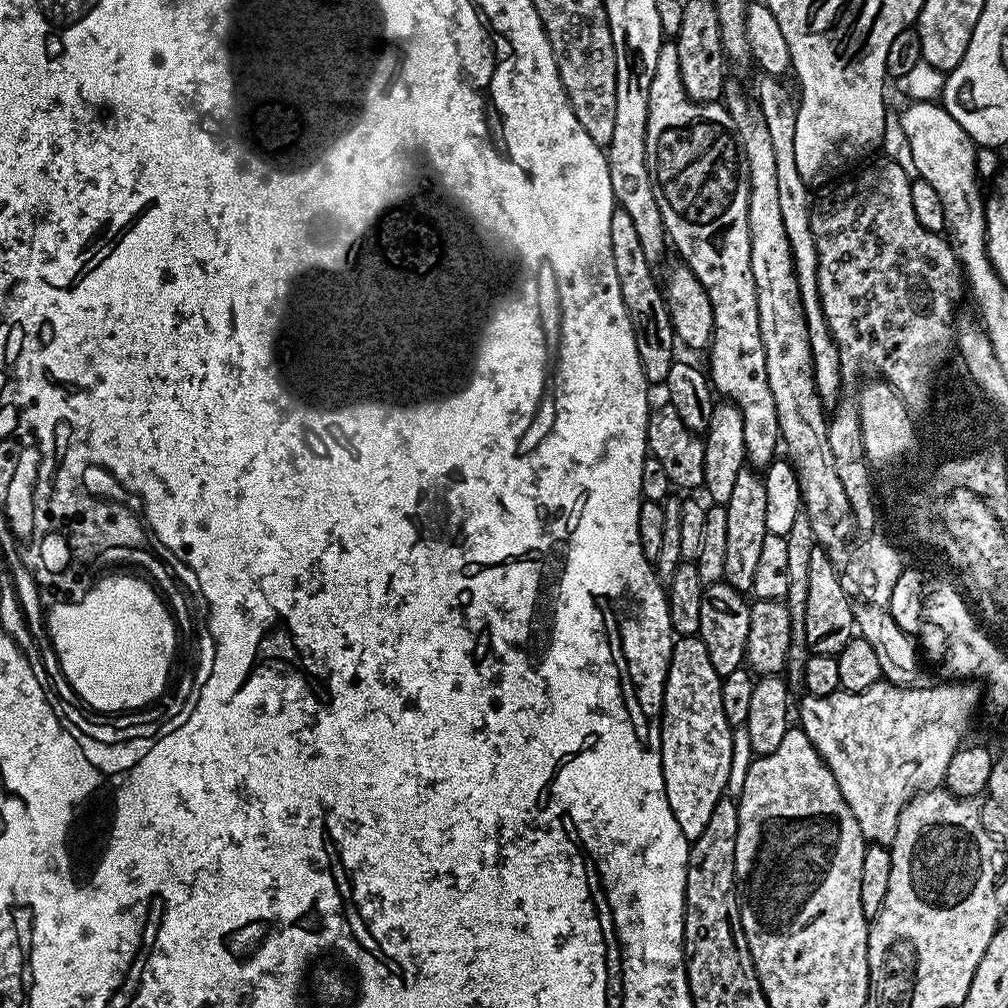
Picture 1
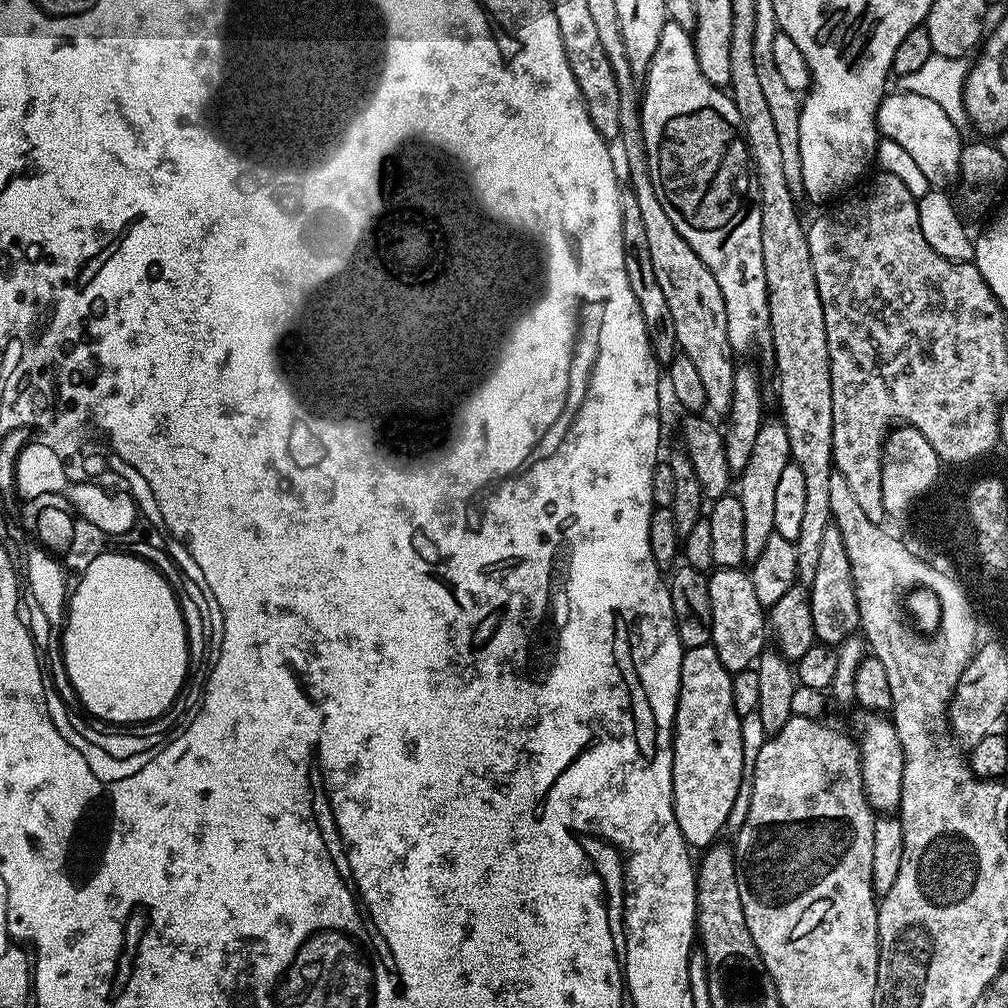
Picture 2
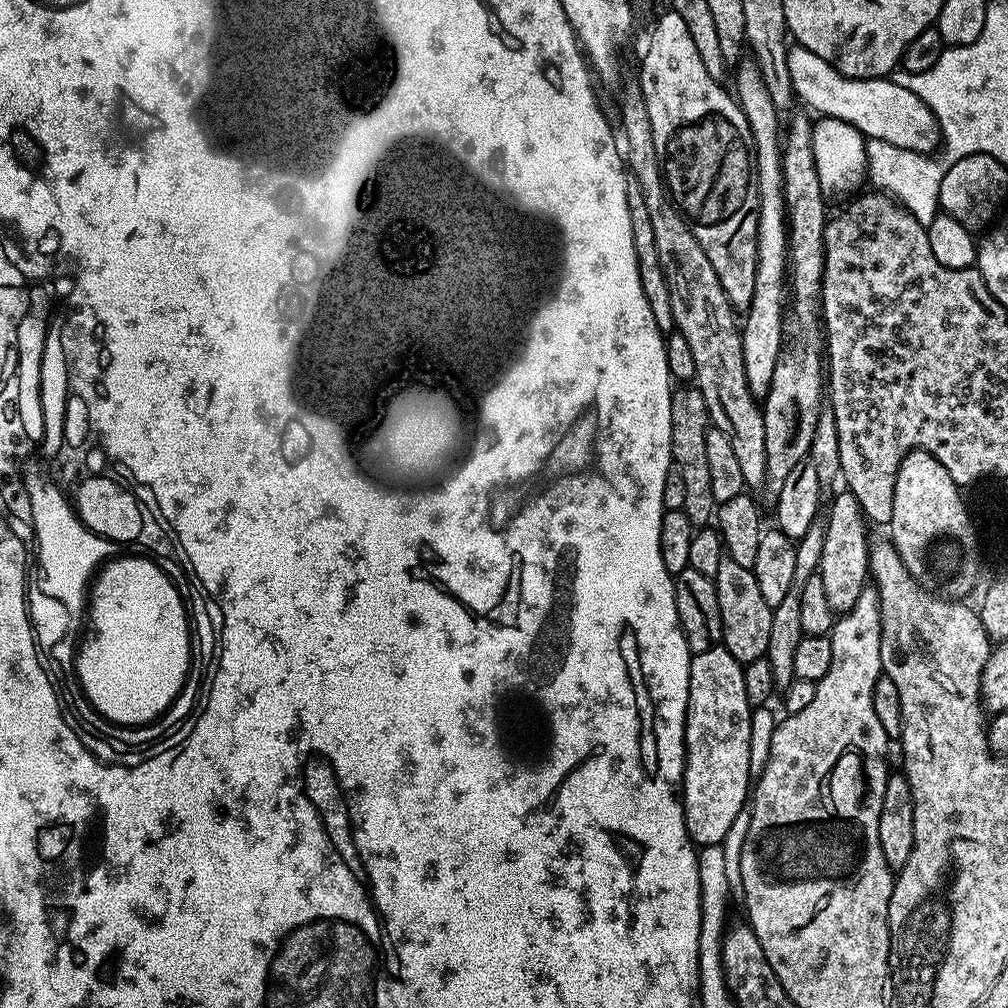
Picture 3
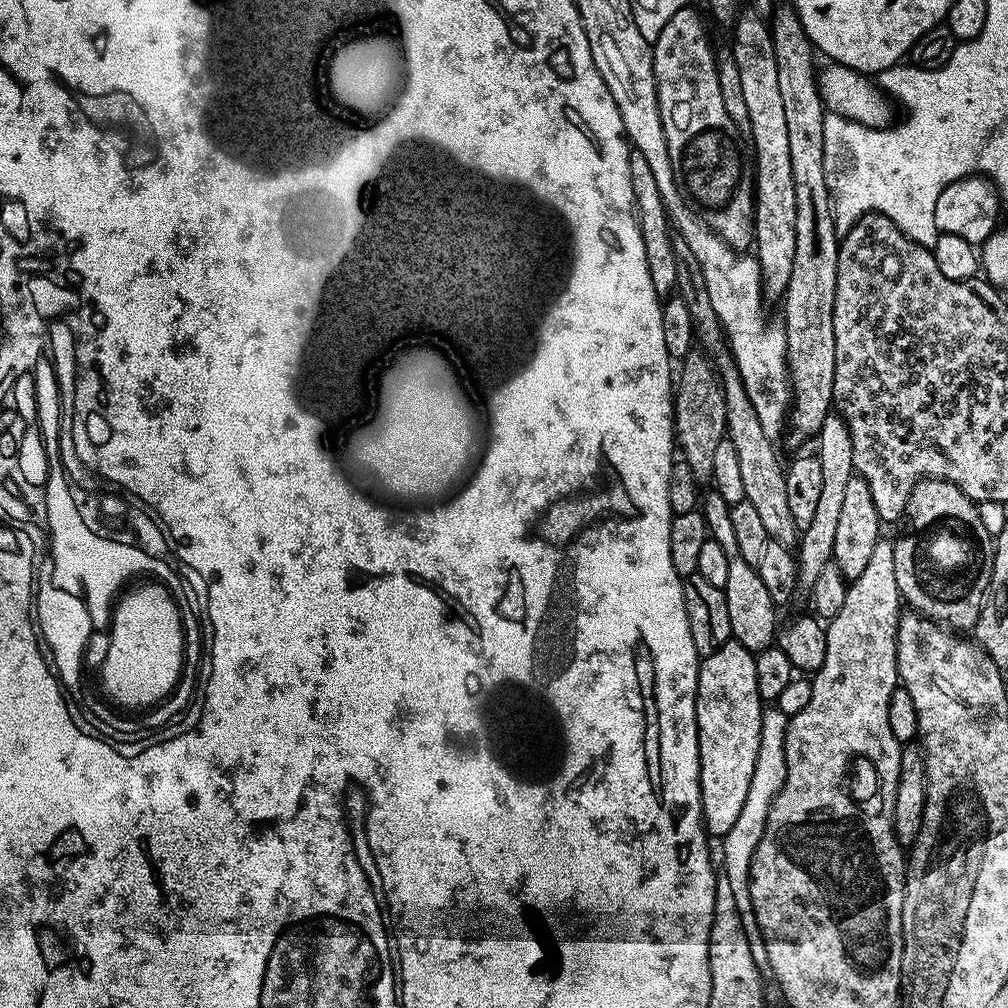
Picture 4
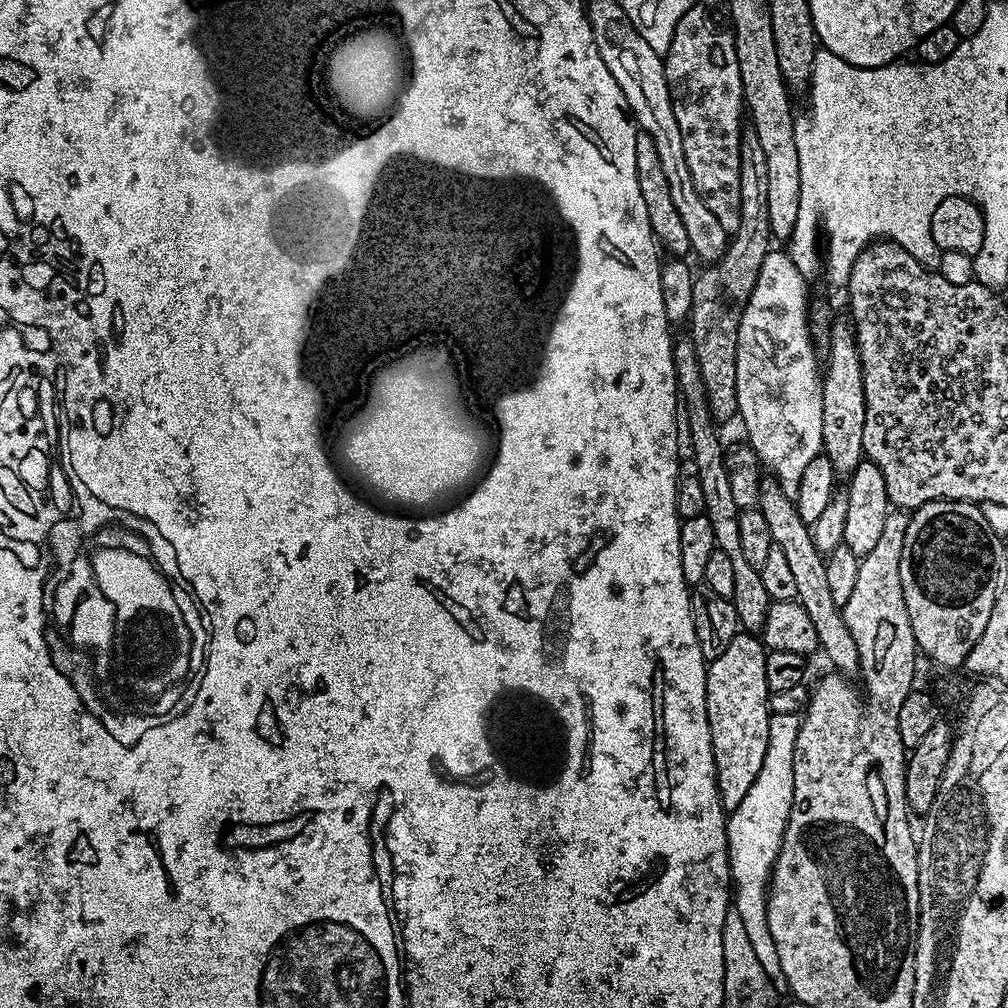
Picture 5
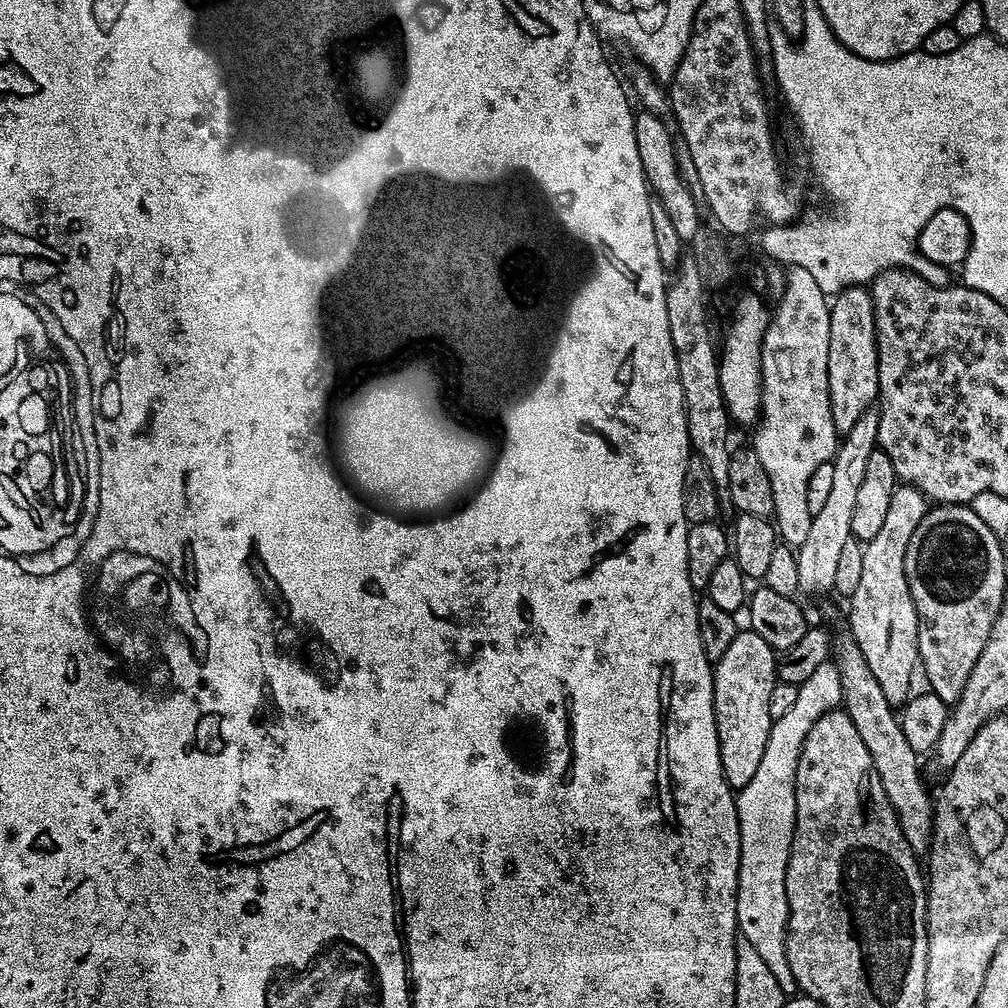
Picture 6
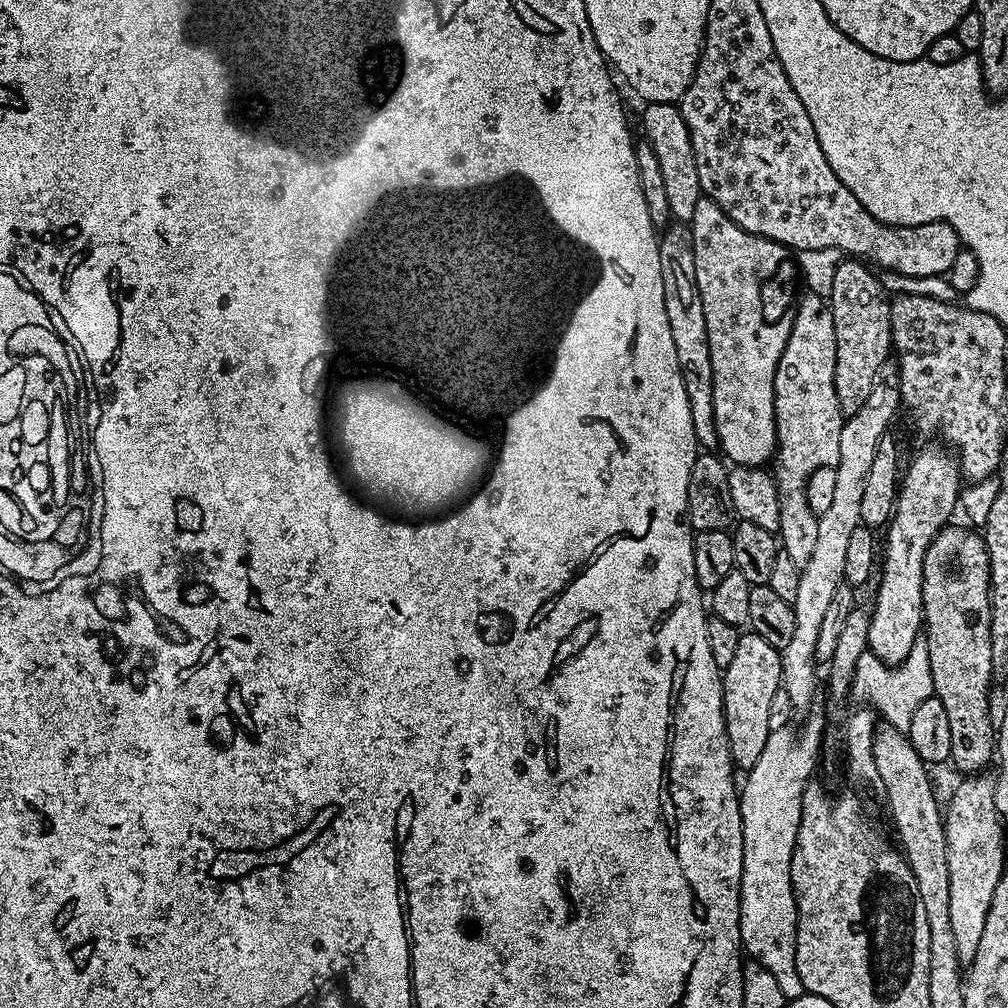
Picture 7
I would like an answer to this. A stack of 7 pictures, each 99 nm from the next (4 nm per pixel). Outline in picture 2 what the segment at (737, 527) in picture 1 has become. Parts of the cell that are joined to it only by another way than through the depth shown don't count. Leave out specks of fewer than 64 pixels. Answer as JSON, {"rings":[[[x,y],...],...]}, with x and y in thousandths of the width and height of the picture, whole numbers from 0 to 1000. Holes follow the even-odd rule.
{"rings":[[[773,415],[767,417],[759,416],[755,420],[752,427],[752,435],[748,435],[748,446],[744,446],[744,458],[740,458],[738,467],[732,472],[732,491],[736,498],[736,515],[738,516],[740,538],[739,557],[745,558],[752,554],[752,550],[756,550],[756,546],[760,542],[760,538],[764,535],[764,530],[770,527],[768,522],[768,493],[772,483],[772,474],[776,470],[776,466],[780,466],[780,462],[786,455],[786,447],[784,446],[784,435],[780,431],[780,423],[778,418]]]}

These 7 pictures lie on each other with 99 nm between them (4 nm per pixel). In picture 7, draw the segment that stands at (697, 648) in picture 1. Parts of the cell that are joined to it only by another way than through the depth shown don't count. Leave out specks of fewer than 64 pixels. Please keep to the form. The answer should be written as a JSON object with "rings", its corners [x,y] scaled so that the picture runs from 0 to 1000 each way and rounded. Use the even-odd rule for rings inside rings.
{"rings":[[[742,625],[732,633],[732,642],[728,644],[728,653],[724,653],[724,661],[716,664],[720,732],[724,740],[724,752],[731,763],[746,762],[760,740],[764,726],[764,695],[776,681],[775,650],[775,644],[764,641],[760,633]]]}

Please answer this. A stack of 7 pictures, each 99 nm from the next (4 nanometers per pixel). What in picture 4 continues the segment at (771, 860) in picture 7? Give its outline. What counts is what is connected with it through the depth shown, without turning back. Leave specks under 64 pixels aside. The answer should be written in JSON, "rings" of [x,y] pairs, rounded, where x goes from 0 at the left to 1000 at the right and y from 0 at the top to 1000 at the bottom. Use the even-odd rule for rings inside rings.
{"rings":[[[769,700],[759,701],[756,708],[756,732],[752,732],[752,753],[748,755],[748,772],[744,772],[744,784],[740,787],[740,796],[728,815],[724,827],[716,830],[718,837],[718,861],[716,868],[724,871],[724,880],[728,886],[728,895],[732,899],[732,907],[736,910],[736,923],[740,923],[740,932],[744,935],[744,946],[748,946],[748,958],[752,958],[755,968],[766,968],[766,959],[760,946],[760,935],[756,931],[756,923],[752,919],[752,911],[748,907],[748,899],[744,891],[744,855],[748,851],[748,843],[756,831],[756,823],[760,819],[762,802],[766,793],[774,786],[780,772],[780,724],[784,711],[776,708]]]}

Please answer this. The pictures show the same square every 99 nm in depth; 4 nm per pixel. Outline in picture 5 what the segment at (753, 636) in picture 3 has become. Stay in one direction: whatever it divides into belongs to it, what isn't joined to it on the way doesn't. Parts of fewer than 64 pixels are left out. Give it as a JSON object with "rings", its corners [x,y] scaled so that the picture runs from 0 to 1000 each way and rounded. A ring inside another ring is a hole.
{"rings":[[[672,336],[667,342],[667,354],[669,355],[669,371],[671,383],[677,394],[677,409],[683,412],[683,425],[681,421],[681,433],[687,436],[687,448],[685,455],[692,462],[692,478],[696,482],[696,498],[698,499],[698,511],[704,514],[704,523],[708,525],[708,534],[713,547],[719,548],[728,558],[728,589],[725,597],[734,614],[735,624],[747,629],[753,628],[760,617],[763,594],[760,589],[760,581],[756,581],[754,565],[744,562],[740,554],[736,554],[736,537],[732,535],[732,514],[735,505],[728,498],[724,490],[724,473],[720,471],[720,458],[718,450],[719,441],[714,441],[710,434],[711,422],[708,420],[706,408],[702,403],[700,385],[696,379],[696,367],[692,367],[692,351],[688,351],[688,343],[686,336]]]}

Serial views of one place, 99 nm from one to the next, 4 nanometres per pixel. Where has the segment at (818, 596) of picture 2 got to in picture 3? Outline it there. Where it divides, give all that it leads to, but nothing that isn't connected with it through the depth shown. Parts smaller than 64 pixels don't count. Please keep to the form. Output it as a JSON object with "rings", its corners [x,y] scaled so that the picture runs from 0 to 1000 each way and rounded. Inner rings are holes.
{"rings":[[[833,486],[833,489],[826,494],[821,512],[819,511],[819,519],[819,538],[815,540],[812,570],[815,573],[815,582],[819,584],[819,594],[822,595],[826,608],[836,609],[843,606],[847,597],[851,597],[851,589],[855,589],[855,585],[863,575],[862,521],[857,515],[857,507],[851,502],[851,494],[847,494],[847,490],[840,486]]]}

